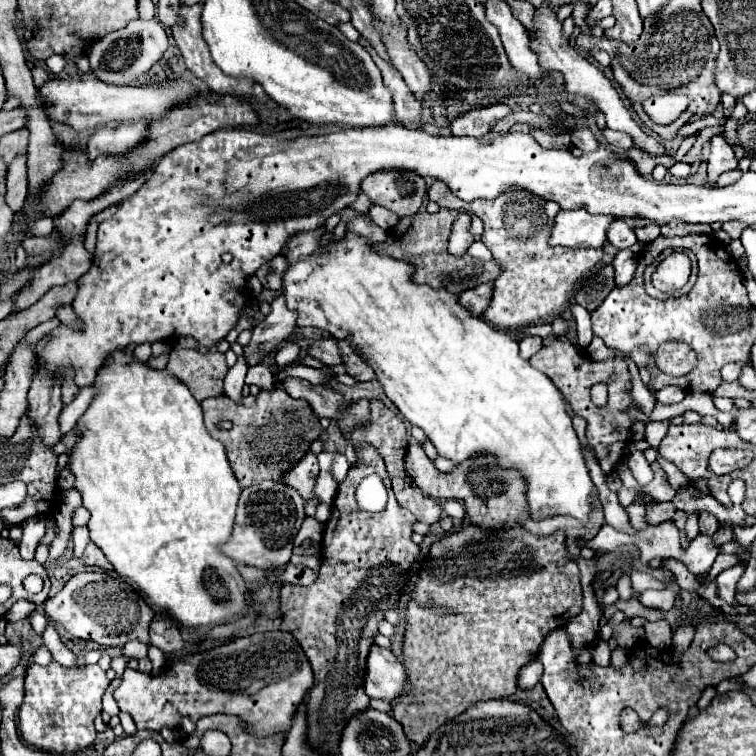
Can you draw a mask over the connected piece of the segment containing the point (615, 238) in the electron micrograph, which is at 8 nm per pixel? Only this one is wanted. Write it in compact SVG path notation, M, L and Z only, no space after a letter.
M615 218L615 222L607 228L607 240L617 248L617 250L623 250L623 248L631 248L635 242L637 242L637 236L633 232L633 228L621 220L621 218Z

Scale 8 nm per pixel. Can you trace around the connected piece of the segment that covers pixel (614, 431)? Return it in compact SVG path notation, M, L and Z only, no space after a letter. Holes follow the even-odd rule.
M555 340L547 346L543 346L537 354L531 356L531 366L545 372L553 384L559 388L563 398L569 402L573 412L581 418L587 420L587 444L589 448L595 450L595 456L599 460L601 470L611 474L619 460L625 456L625 446L629 444L631 438L631 426L635 420L629 416L629 408L639 408L639 404L631 396L631 374L627 368L625 360L605 360L605 362L595 362L589 356L585 356L579 348L575 348L571 342ZM593 384L609 384L609 402L605 406L595 406L591 402L591 386Z

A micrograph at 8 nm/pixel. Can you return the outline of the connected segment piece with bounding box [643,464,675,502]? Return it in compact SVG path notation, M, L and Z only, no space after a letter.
M653 464L653 470L655 470L655 480L647 486L643 486L645 492L649 492L657 502L671 502L673 496L675 496L675 490L669 486L667 478L663 476L663 468L659 464Z

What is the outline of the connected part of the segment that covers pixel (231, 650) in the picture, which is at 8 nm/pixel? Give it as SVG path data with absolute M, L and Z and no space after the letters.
M257 632L247 638L237 638L233 642L221 644L211 650L195 652L185 658L171 662L159 676L143 674L139 670L125 668L123 680L119 690L113 692L117 706L121 712L127 712L139 730L153 730L161 732L163 728L179 728L181 718L187 716L197 722L203 716L213 714L233 714L239 718L245 728L255 736L273 736L285 734L291 728L293 714L301 704L303 696L313 686L313 672L311 664L301 650L299 642L289 632Z

